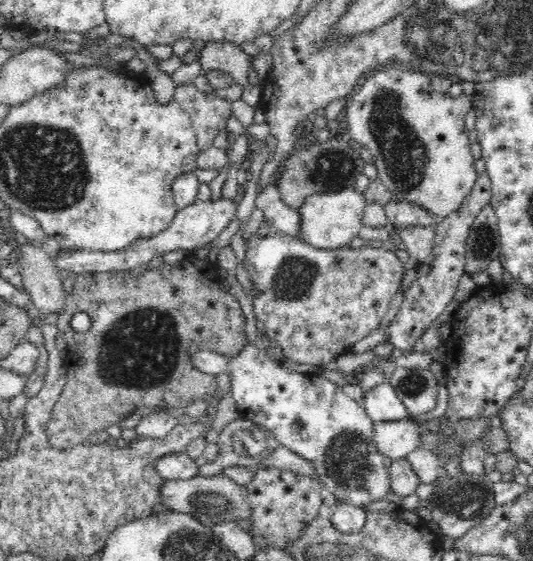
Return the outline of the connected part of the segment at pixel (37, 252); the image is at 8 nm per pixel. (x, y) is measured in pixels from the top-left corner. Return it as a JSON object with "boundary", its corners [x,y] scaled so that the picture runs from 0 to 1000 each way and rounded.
{"boundary":[[[45,435],[39,449],[32,480],[64,544],[83,563],[107,558],[113,565],[120,558],[128,528],[101,462],[75,439],[60,435]]]}

